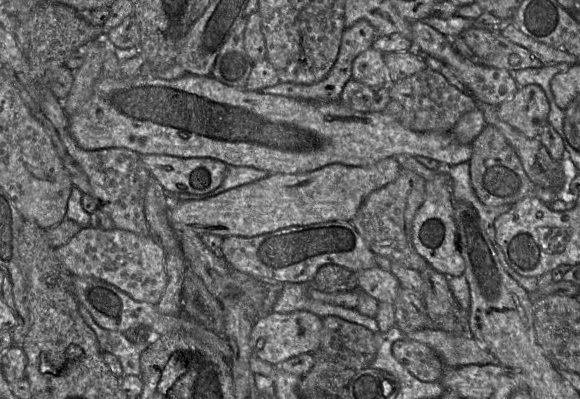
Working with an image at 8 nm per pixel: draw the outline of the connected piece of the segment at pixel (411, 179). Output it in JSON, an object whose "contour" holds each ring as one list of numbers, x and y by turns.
{"contour":[[401,168,397,179,373,191,350,221,375,255,387,257,407,268,423,271,429,266,415,250,412,242,413,219,424,202,426,181,418,174]]}

